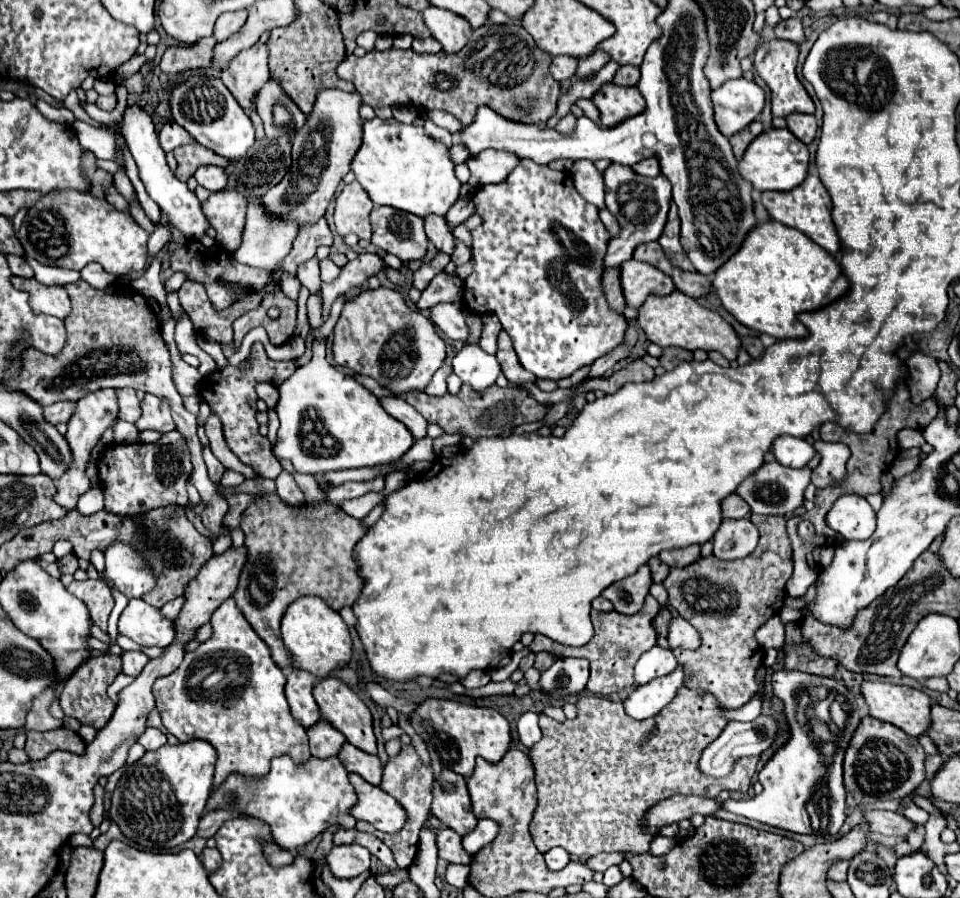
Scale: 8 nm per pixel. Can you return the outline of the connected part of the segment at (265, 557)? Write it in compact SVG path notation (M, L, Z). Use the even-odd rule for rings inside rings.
M277 493L263 497L265 499L257 499L257 503L241 517L249 557L233 599L257 635L269 645L273 661L287 671L289 653L285 651L279 633L285 607L303 595L317 595L335 611L339 611L343 603L353 605L363 587L363 579L359 577L353 559L353 547L369 527L365 527L361 519L349 517L343 509L333 507L327 501L291 507L283 503Z

